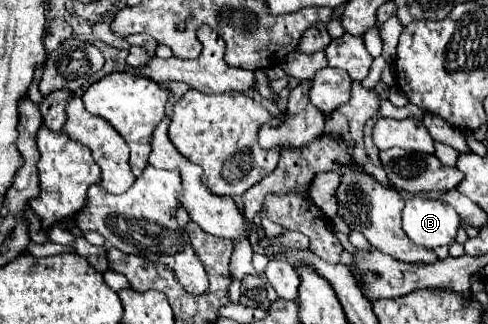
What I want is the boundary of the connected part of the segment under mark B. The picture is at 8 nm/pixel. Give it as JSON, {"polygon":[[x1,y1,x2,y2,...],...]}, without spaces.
{"polygon":[[413,196,403,208,403,230,417,246,449,246,455,240,459,224,457,212,441,200]]}

